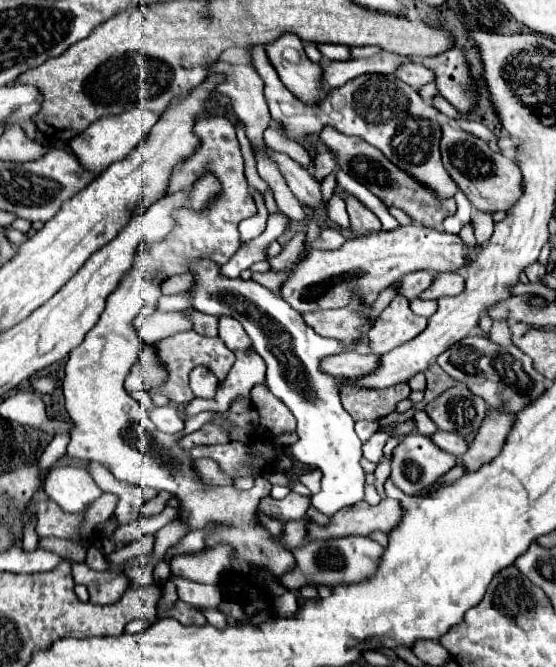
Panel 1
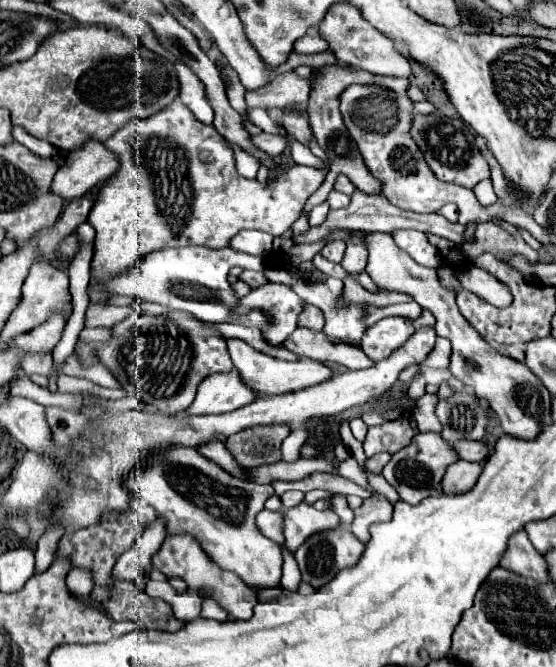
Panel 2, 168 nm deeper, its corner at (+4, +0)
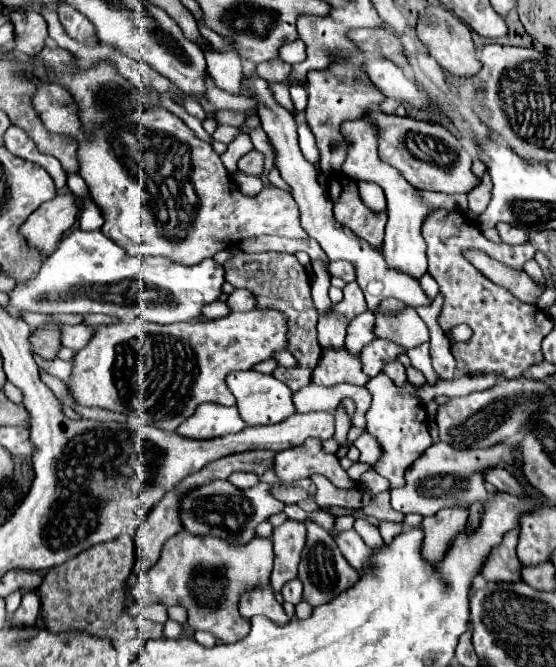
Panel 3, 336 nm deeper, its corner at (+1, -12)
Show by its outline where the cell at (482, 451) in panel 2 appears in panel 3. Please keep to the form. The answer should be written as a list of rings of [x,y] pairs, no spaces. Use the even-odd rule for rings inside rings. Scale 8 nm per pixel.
[[[499,466],[485,470],[485,482],[493,484],[501,492],[509,492],[509,494],[517,494],[517,496],[521,496],[525,492],[521,482],[513,474],[509,474],[509,470],[499,468]]]

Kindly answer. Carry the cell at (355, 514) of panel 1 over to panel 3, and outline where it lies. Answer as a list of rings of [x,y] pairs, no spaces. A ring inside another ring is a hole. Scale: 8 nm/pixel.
[[[287,520],[273,530],[275,568],[271,574],[271,586],[279,592],[281,586],[297,578],[297,564],[307,540],[307,528],[303,522]]]

